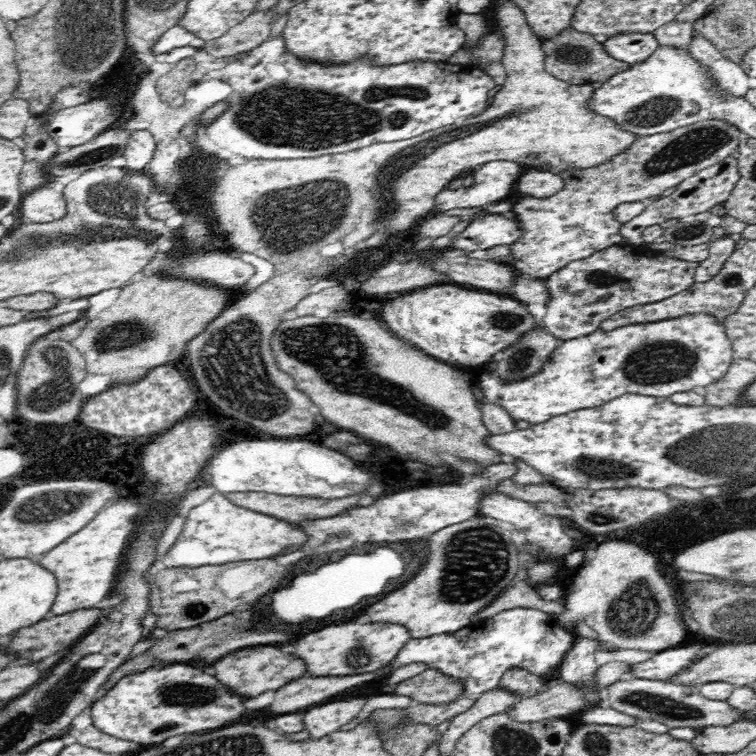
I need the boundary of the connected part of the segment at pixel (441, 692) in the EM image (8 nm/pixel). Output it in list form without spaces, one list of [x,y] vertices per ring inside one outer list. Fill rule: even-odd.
[[[434,668],[396,685],[393,692],[410,697],[415,704],[442,705],[465,697],[465,686],[458,679],[452,679]]]

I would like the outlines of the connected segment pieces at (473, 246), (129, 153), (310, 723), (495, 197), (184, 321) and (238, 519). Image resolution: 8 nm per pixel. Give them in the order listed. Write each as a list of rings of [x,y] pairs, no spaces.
[[[498,214],[483,215],[469,223],[454,237],[450,251],[477,255],[479,251],[500,245],[511,245],[520,240],[520,226]]]
[[[143,129],[141,131],[130,131],[130,138],[124,149],[123,156],[126,159],[125,170],[130,177],[136,173],[142,173],[154,157],[157,144],[154,142],[152,133]]]
[[[360,696],[354,700],[342,700],[310,708],[304,716],[304,730],[310,734],[309,738],[322,738],[326,734],[332,734],[356,718],[368,698]]]
[[[504,160],[488,162],[476,170],[472,186],[440,190],[434,200],[436,212],[454,208],[478,208],[498,203],[504,198],[512,199],[524,169],[517,163]]]
[[[157,272],[154,276],[140,274],[131,285],[125,286],[116,301],[99,312],[95,319],[88,322],[83,331],[71,340],[84,357],[87,372],[104,375],[116,375],[115,385],[128,384],[141,380],[152,368],[171,364],[186,354],[187,344],[196,338],[204,328],[232,302],[231,292],[226,289],[194,283],[176,276],[165,276]]]
[[[220,491],[214,492],[202,504],[189,509],[183,528],[177,532],[176,542],[168,548],[162,560],[164,566],[168,568],[198,568],[228,564],[238,560],[272,559],[282,550],[290,546],[300,546],[304,544],[304,540],[308,540],[308,535],[294,523],[234,504]]]

